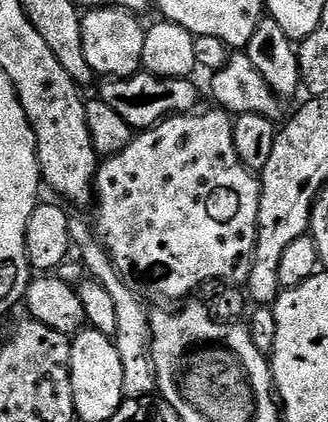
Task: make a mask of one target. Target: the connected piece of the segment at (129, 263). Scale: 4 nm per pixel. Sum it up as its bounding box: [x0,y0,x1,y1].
[96,110,261,301]

